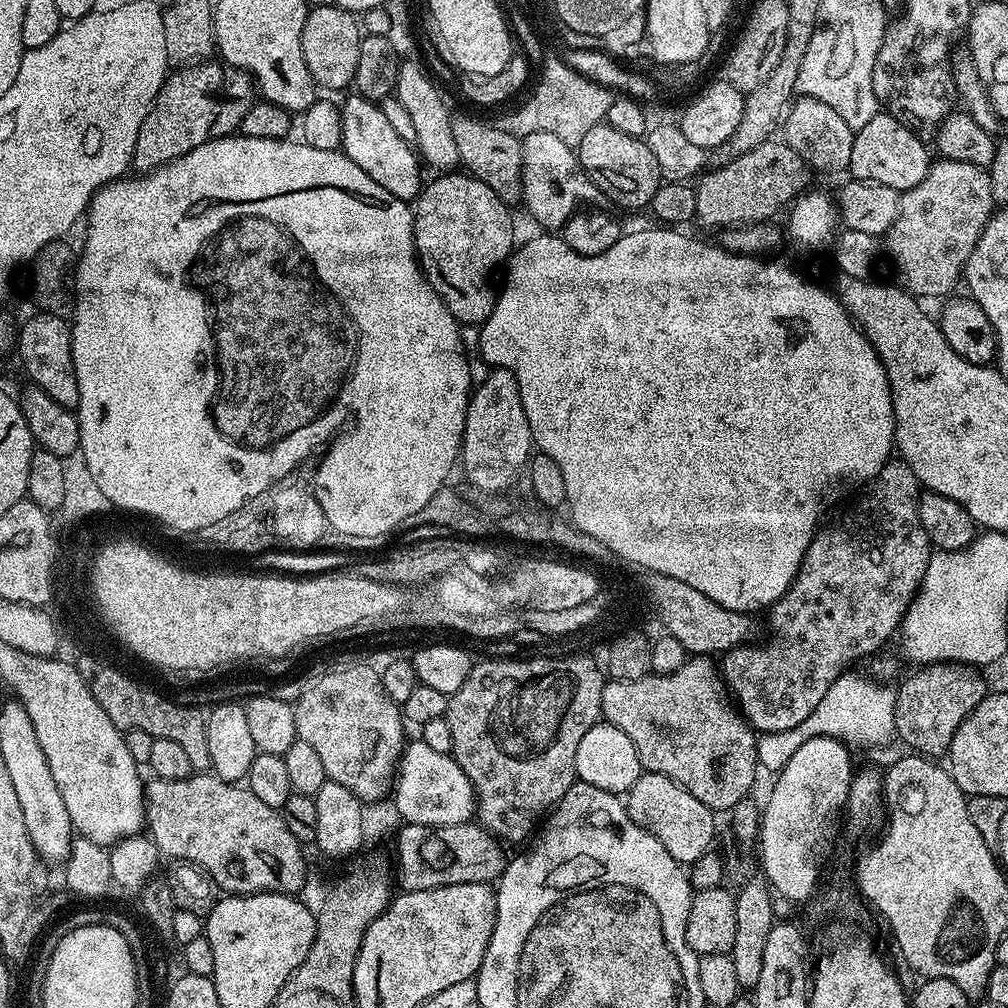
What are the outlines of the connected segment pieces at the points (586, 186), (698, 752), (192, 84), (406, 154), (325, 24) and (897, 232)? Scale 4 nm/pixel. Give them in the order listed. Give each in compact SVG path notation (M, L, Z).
M535 132L523 137L524 146L524 194L522 204L541 224L544 230L560 230L577 211L583 200L592 206L599 205L602 197L598 186L584 172L580 157L573 145L562 142L554 134Z
M688 658L678 670L665 676L649 674L638 681L609 679L602 690L600 710L607 723L618 726L618 730L622 730L622 734L634 742L643 771L657 772L678 782L682 790L694 794L694 798L698 798L698 802L707 808L730 810L751 793L748 791L756 780L758 736L726 699L717 665L715 668L712 663L708 658Z
M212 63L181 68L165 79L148 117L144 119L144 125L138 130L138 142L134 142L132 168L137 173L154 172L171 160L190 154L190 150L202 146L213 137L230 136L239 129L248 104L224 96L228 88L225 69L219 63Z
M351 94L339 105L340 109L340 148L350 157L382 190L394 194L394 198L415 201L422 189L420 182L421 163L409 141L403 140L390 126L383 107L379 103L365 100L359 94Z
M322 2L317 3L317 8L309 7L308 17L302 26L302 58L306 58L312 80L321 89L338 90L355 81L361 39L362 24L353 13Z
M943 158L937 159L937 161L937 164L935 161L935 163L929 167L926 178L922 178L922 182L918 182L918 186L914 186L910 191L903 193L900 200L900 213L898 214L898 218L890 227L888 227L886 233L886 256L889 256L889 258L892 259L892 264L896 267L897 274L900 275L901 281L899 280L899 283L917 298L922 296L938 296L944 298L949 294L952 294L947 294L947 292L954 291L956 283L958 285L961 283L966 262L970 258L970 254L974 250L978 238L982 238L982 230L988 225L988 219L994 215L994 209L997 207L996 199L992 193L990 178L985 169L974 166L970 162L954 162L953 160L946 160Z

